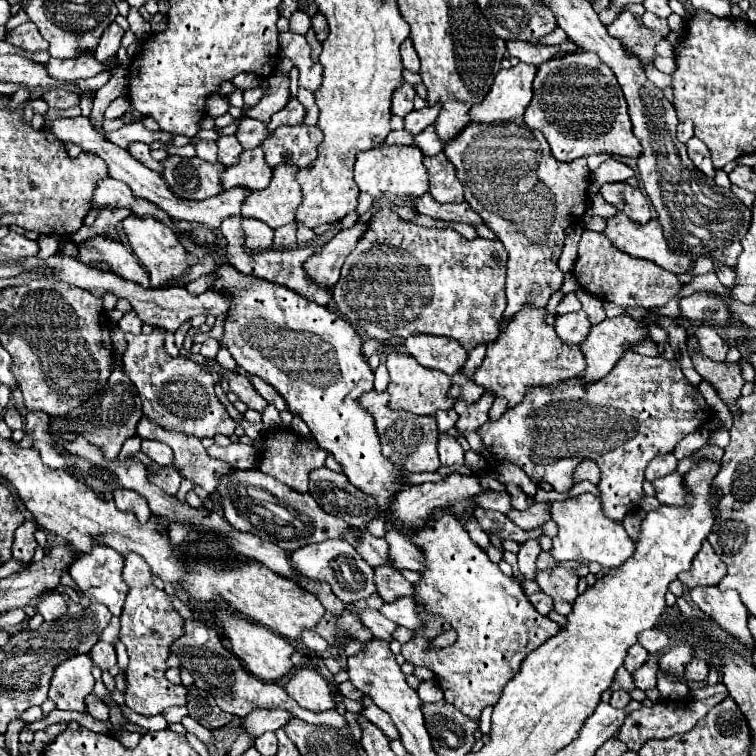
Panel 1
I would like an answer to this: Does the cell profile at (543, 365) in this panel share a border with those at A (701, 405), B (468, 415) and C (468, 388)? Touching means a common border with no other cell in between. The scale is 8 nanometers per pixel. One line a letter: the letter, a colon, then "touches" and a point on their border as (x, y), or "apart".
A: touches (543, 387)
B: touches (489, 394)
C: touches (478, 384)

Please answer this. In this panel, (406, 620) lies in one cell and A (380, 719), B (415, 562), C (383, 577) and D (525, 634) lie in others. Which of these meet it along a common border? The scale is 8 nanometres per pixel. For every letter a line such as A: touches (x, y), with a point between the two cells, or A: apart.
A: apart
B: apart
C: touches (398, 599)
D: touches (417, 605)

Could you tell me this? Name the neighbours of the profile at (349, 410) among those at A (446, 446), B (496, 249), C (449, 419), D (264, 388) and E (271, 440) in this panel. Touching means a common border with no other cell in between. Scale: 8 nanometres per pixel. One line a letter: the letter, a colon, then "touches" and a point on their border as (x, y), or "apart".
A: apart
B: touches (350, 324)
C: apart
D: touches (272, 386)
E: touches (319, 444)

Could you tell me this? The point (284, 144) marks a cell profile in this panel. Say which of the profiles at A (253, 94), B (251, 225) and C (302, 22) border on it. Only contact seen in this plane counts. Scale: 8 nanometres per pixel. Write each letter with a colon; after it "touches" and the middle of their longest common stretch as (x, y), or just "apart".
A: apart
B: apart
C: apart

